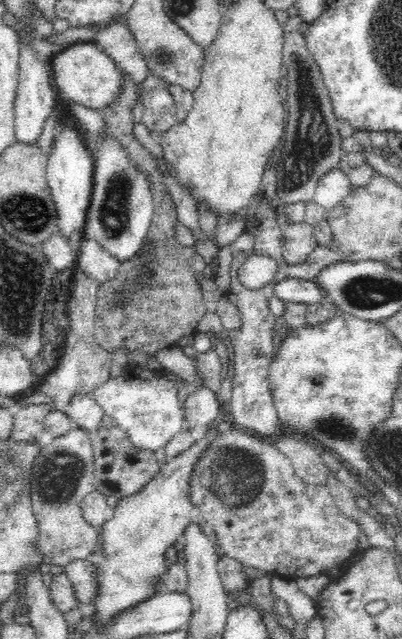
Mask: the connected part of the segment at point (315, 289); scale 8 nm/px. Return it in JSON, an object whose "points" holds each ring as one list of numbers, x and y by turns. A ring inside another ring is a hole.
{"points":[[285,279,275,285,275,295,283,302,319,303,325,299,325,292,313,280]]}

